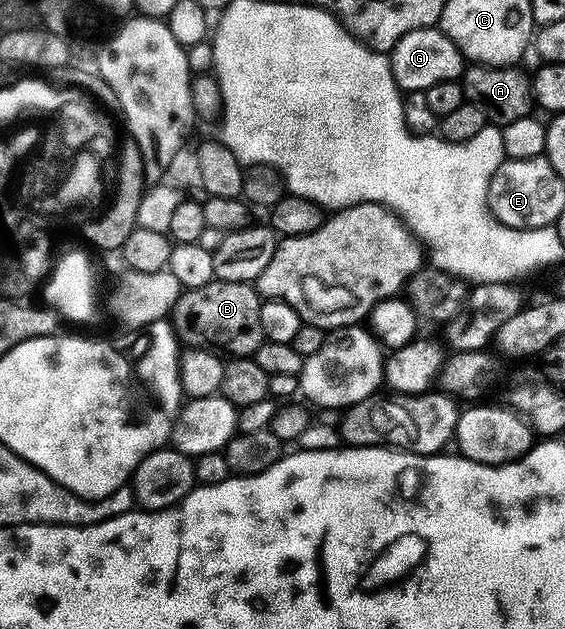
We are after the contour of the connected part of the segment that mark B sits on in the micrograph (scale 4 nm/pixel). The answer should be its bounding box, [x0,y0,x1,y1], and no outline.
[171,278,267,357]

